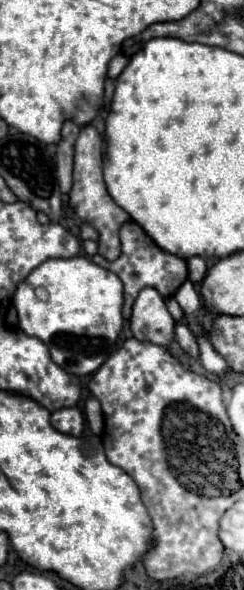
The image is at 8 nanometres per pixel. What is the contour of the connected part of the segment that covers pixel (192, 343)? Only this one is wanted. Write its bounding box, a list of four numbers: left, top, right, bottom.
[175,324,199,360]

